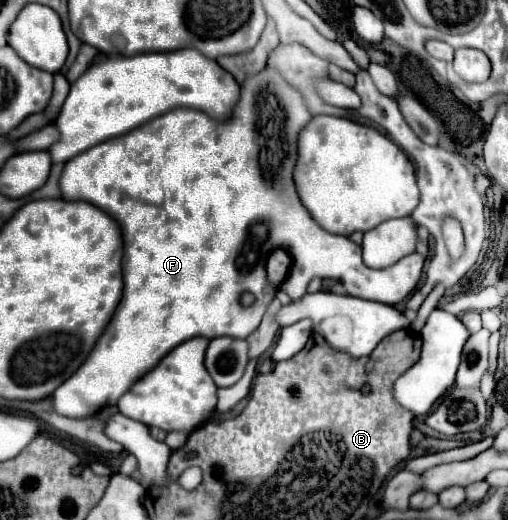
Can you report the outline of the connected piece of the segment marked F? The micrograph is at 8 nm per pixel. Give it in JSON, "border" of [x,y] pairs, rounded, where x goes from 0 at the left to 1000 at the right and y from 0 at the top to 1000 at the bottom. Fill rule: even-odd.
{"border":[[[516,137],[516,140],[508,140],[500,148],[488,148],[480,156],[472,194],[469,194],[469,202],[465,202],[465,210],[461,210],[461,217],[457,217],[457,225],[449,233],[421,233],[409,221],[402,221],[398,213],[350,206],[350,210],[339,210],[339,213],[331,213],[331,217],[323,217],[315,225],[303,225],[299,233],[283,237],[280,244],[268,244],[264,252],[256,252],[256,256],[248,256],[240,263],[205,271],[205,275],[150,298],[146,306],[138,306],[126,317],[118,348],[114,348],[114,360],[118,360],[118,371],[122,371],[118,379],[130,383],[130,387],[142,387],[142,383],[173,387],[173,390],[197,398],[201,406],[209,406],[213,413],[220,413],[240,437],[240,456],[244,456],[244,502],[240,502],[240,510],[244,510],[244,556],[240,556],[240,575],[236,575],[236,583],[232,583],[232,590],[224,598],[224,610],[217,617],[217,625],[197,644],[185,675],[177,675],[177,683],[169,687],[169,698],[161,698],[161,706],[138,729],[130,729],[130,737],[122,737],[106,752],[102,767],[106,767],[110,794],[142,802],[142,806],[169,806],[169,802],[201,790],[205,783],[228,779],[228,771],[272,729],[280,729],[280,721],[287,721],[287,713],[307,706],[311,694],[327,679],[335,679],[343,667],[350,667],[350,660],[362,660],[366,652],[378,652],[378,648],[421,652],[421,648],[441,648],[441,644],[461,648],[461,652],[484,652],[492,640],[500,640],[504,629],[512,625],[512,613],[516,613],[520,598],[524,598],[524,575],[520,575],[524,494],[543,475],[559,475],[575,494],[575,517],[571,517],[571,529],[563,533],[563,560],[571,563],[575,575],[587,575],[591,560],[602,560],[606,540],[614,533],[661,537],[661,540],[669,540],[677,548],[685,567],[713,571],[713,575],[732,575],[732,579],[748,579],[748,583],[764,583],[764,587],[787,583],[795,571],[803,571],[815,560],[819,544],[827,540],[831,510],[835,510],[835,494],[827,487],[807,487],[807,490],[791,494],[791,502],[783,502],[783,506],[776,506],[768,513],[756,513],[756,517],[728,517],[728,513],[720,513],[713,506],[709,471],[701,471],[685,456],[654,452],[654,448],[638,444],[634,437],[626,437],[626,429],[610,417],[610,410],[591,390],[591,383],[583,375],[583,363],[579,363],[579,352],[575,352],[575,321],[579,321],[579,310],[583,310],[583,260],[610,233],[610,225],[614,221],[606,217],[606,210],[602,210],[602,202],[598,202],[587,175],[579,175],[543,137]],[[480,560],[492,560],[492,563],[504,567],[504,579],[492,590],[480,590],[472,583],[472,567]]]}

